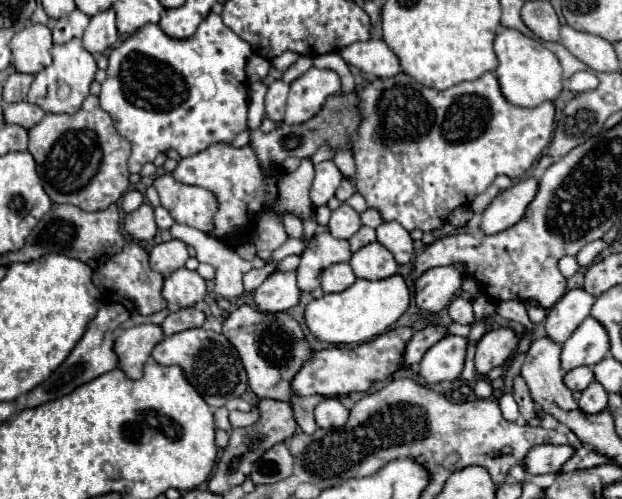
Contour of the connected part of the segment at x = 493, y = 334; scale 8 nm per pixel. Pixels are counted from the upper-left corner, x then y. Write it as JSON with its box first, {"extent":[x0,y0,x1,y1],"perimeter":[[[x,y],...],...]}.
{"extent":[476,327,518,375],"perimeter":[[[498,327],[482,335],[482,339],[476,345],[476,371],[480,375],[486,375],[492,367],[504,365],[504,361],[512,355],[512,351],[518,345],[518,333],[512,327]]]}

